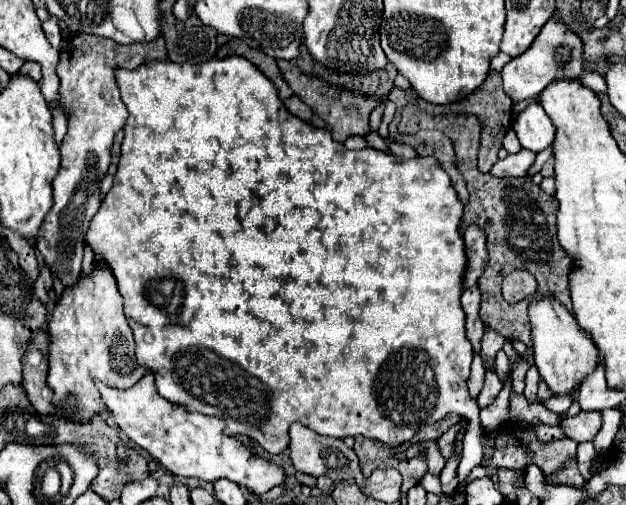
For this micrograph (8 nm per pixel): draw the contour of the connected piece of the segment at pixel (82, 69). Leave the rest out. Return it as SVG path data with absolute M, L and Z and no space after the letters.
M78 33L62 41L60 47L60 95L64 105L72 111L68 121L68 133L62 141L60 153L60 173L54 177L54 207L48 213L42 235L36 247L44 255L44 261L58 273L64 287L78 281L82 265L82 245L90 219L100 207L100 181L108 173L110 149L114 135L124 127L128 111L120 99L114 71L116 69L136 69L148 59L168 59L164 37L158 35L154 41L138 41L132 45L116 45L116 41L106 37L96 37L88 33Z

